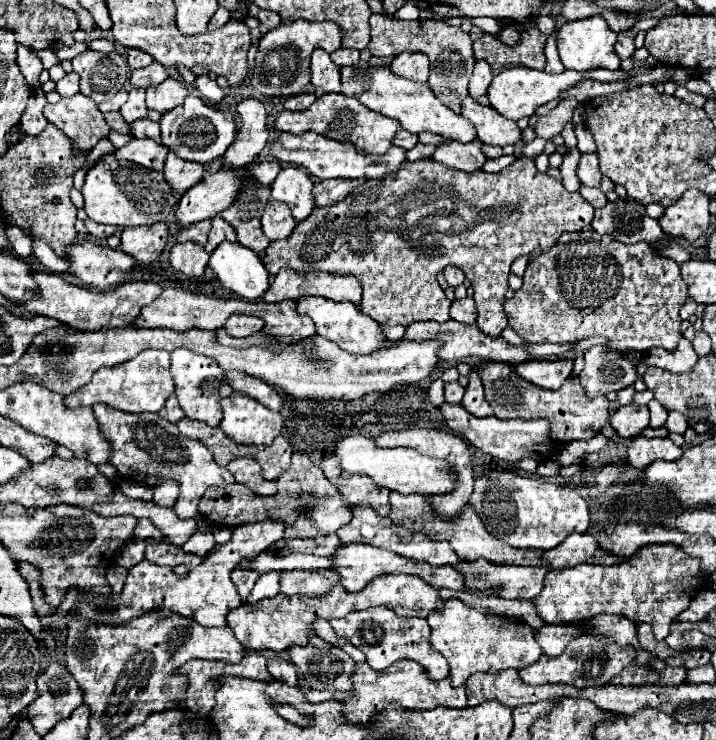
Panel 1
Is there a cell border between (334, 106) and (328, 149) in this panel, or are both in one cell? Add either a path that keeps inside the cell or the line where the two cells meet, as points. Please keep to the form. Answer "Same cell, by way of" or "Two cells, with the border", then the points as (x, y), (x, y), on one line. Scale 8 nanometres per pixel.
Two cells, with the border (278, 133), (303, 134), (307, 131), (314, 131), (340, 142), (353, 142), (360, 150), (371, 155), (386, 154), (393, 145)

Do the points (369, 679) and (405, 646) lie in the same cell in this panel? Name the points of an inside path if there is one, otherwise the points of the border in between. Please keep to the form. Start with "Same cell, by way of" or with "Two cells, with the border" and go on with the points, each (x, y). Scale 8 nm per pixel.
Two cells, with the border (367, 663), (374, 670), (380, 671), (389, 668), (394, 662), (403, 659), (413, 660), (425, 668), (425, 673), (428, 673), (430, 678)

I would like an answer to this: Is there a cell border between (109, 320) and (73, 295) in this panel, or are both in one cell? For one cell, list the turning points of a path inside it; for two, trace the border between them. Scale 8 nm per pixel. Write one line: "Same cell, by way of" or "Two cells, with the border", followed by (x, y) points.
Same cell, by way of (94, 307)

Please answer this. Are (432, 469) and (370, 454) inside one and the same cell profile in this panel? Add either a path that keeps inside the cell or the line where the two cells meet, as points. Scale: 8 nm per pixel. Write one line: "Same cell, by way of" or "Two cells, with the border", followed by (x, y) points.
Same cell, by way of (400, 463)

